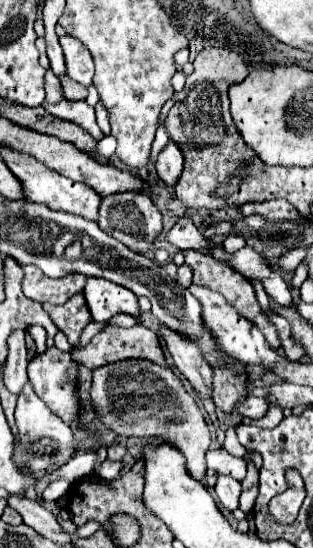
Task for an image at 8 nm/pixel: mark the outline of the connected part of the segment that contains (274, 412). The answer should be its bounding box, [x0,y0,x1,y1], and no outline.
[248,406,284,426]

